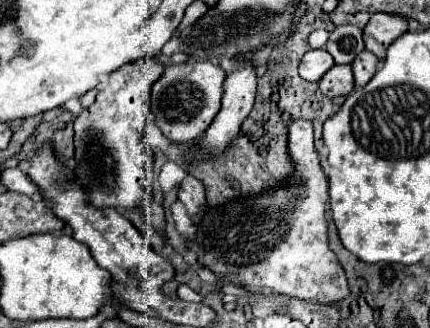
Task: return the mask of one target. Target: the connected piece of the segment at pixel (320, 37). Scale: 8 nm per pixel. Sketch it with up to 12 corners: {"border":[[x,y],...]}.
{"border":[[315,29],[307,45],[311,49],[325,47],[329,33],[325,29]]}

